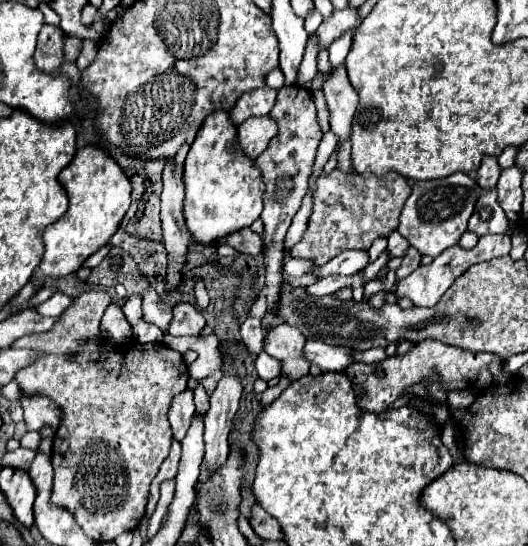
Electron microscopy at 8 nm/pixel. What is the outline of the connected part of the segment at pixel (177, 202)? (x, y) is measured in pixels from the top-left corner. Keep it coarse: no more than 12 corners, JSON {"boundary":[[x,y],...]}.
{"boundary":[[166,161],[162,235],[168,285],[180,283],[190,233],[182,215],[182,169]]}

